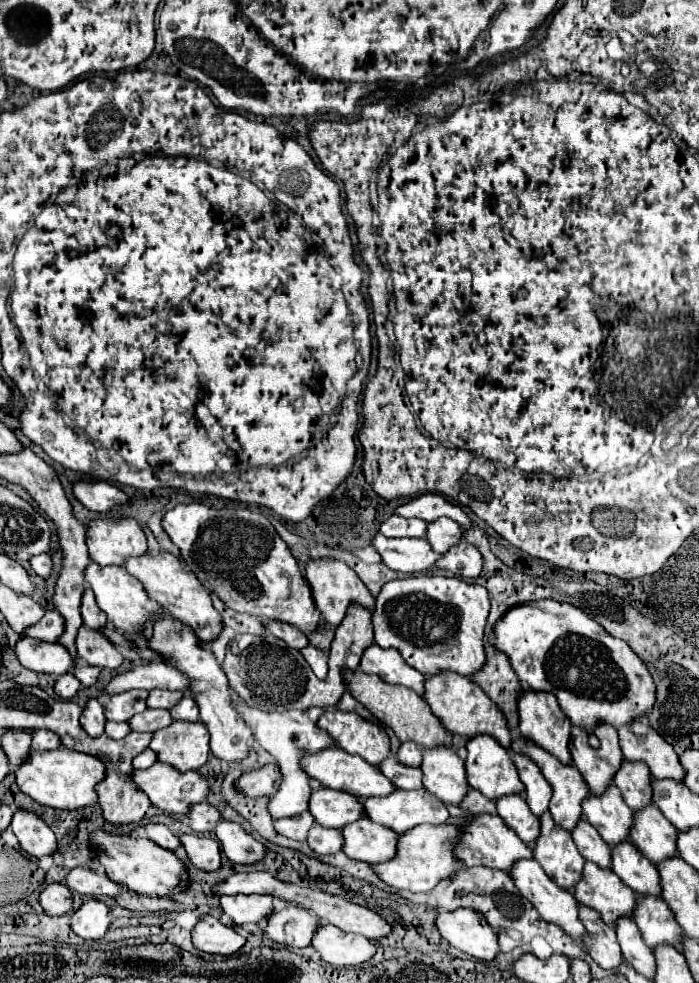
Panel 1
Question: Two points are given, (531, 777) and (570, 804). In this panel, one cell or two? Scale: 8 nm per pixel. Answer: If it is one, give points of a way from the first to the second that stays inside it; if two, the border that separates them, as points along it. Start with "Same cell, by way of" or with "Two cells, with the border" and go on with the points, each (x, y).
Two cells, with the border (510, 753), (514, 752), (528, 756), (533, 761), (533, 764), (540, 768), (542, 775), (552, 788), (552, 798), (550, 799), (548, 810)

